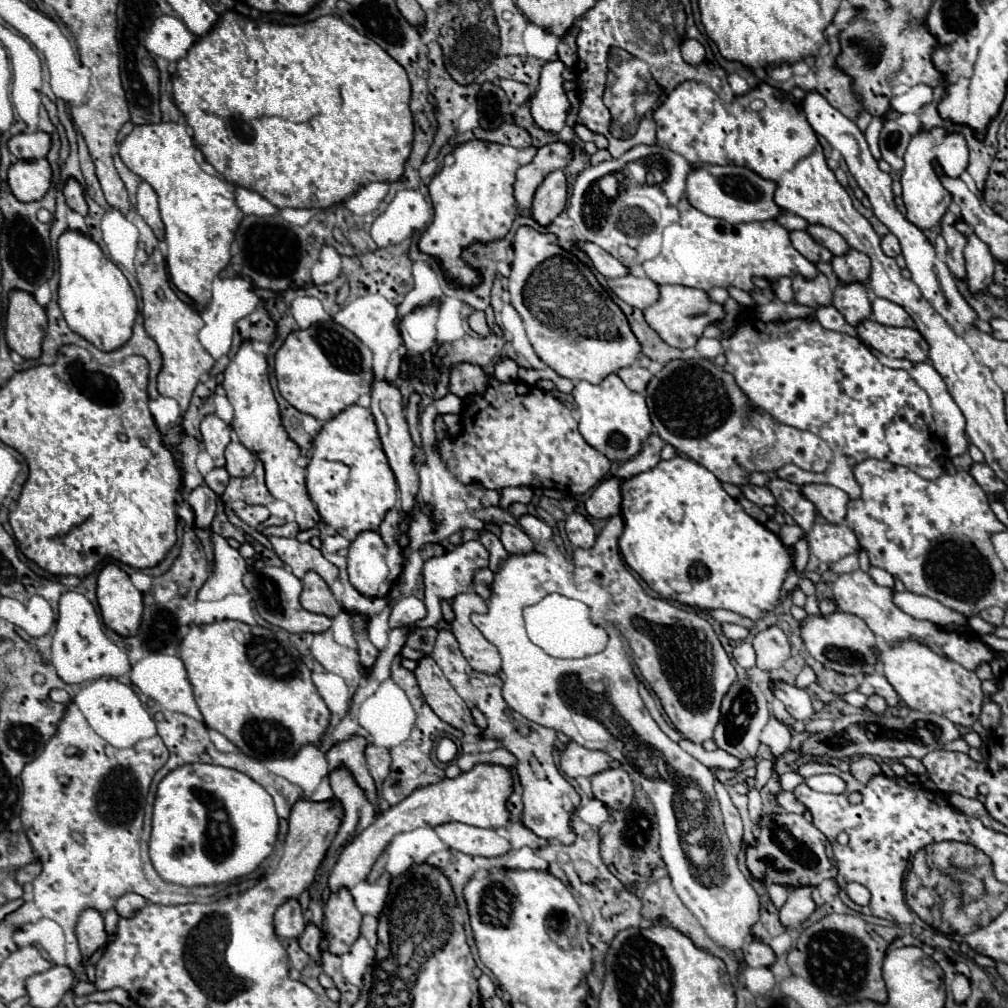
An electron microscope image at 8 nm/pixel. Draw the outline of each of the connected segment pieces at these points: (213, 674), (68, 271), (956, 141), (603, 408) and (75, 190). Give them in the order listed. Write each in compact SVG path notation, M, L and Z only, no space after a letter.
M224 619L224 621L214 621L214 623L206 623L206 625L190 625L190 631L188 635L182 639L180 647L178 647L178 657L182 659L182 663L186 665L186 671L188 671L188 681L192 683L192 689L194 689L194 699L196 699L196 705L204 717L204 723L206 727L222 733L228 741L232 741L236 747L240 747L240 751L244 755L248 755L250 759L278 759L278 757L290 757L294 753L298 753L298 749L306 743L318 743L318 739L324 735L324 731L328 729L328 723L330 723L330 711L324 703L324 699L318 695L312 679L310 679L310 669L304 665L298 649L290 643L290 639L278 639L278 635L266 627L250 627L246 623L240 623L240 621L230 621L230 619Z
M64 231L58 239L58 305L70 329L88 339L102 351L112 351L132 337L138 311L136 295L124 273L102 253L96 241L80 231Z
M944 129L920 131L912 137L906 155L904 155L904 169L902 169L902 199L906 205L906 219L916 225L920 231L930 231L938 227L942 215L950 207L950 193L940 185L938 177L934 177L934 169L930 165L932 159L938 159L944 171L952 171L952 177L960 177L960 173L968 165L968 147L962 135L946 135Z
M612 373L602 383L592 385L588 381L578 381L572 397L580 413L580 433L588 445L598 449L610 461L628 461L632 459L650 437L652 421L646 407L646 401L640 393L630 391L622 379Z
M70 177L70 179L66 181L66 185L64 185L64 197L66 197L66 203L68 203L70 209L78 211L80 215L86 215L88 205L86 205L86 201L84 201L84 191L82 191L80 183L78 183L74 177Z

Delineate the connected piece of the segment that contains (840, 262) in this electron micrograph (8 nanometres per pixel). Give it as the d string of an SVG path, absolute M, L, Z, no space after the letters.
M850 249L846 255L834 257L832 267L840 281L864 281L870 275L868 255L856 249Z

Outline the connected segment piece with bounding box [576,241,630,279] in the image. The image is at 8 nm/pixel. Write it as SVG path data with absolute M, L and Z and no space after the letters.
M580 241L580 243L576 243L576 247L578 247L580 251L584 251L584 253L590 257L594 269L596 269L598 273L602 273L604 277L608 277L608 279L612 279L612 277L624 277L624 275L630 273L628 267L624 267L618 259L610 257L604 249L600 249L600 247L594 245L594 243Z

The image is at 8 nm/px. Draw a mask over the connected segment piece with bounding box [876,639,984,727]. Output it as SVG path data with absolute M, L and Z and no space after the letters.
M914 639L900 641L886 651L876 651L876 657L882 665L884 677L910 709L922 713L938 713L964 727L972 727L972 723L978 719L984 693L982 681L976 677L974 671L964 669L962 665L934 653L930 647Z

